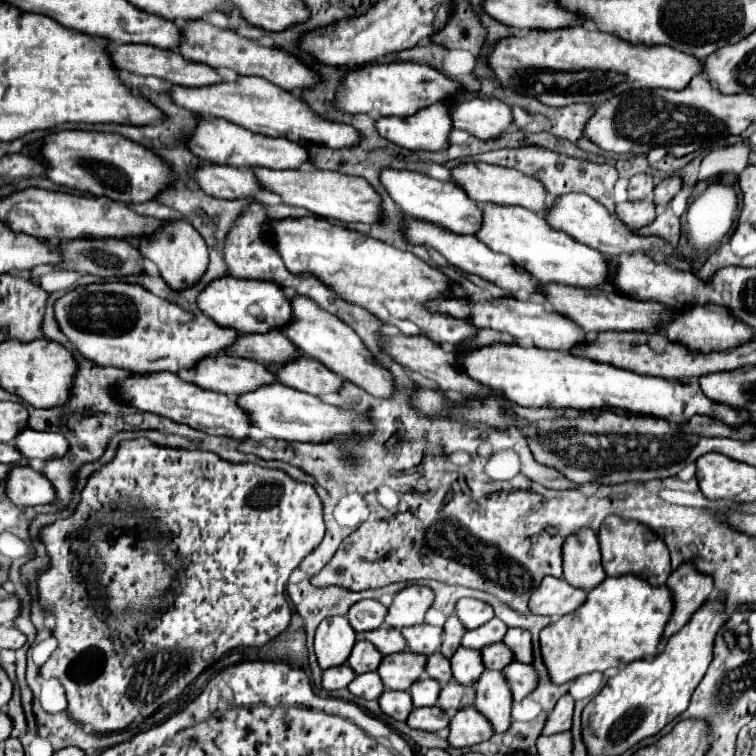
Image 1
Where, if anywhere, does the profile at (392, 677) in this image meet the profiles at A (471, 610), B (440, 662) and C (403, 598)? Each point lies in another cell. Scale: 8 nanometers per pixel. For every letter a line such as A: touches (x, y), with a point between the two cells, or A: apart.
A: apart
B: touches (425, 664)
C: apart

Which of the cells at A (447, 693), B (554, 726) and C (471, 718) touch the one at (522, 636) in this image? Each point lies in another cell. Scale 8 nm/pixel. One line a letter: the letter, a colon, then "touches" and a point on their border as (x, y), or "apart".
A: apart
B: apart
C: apart

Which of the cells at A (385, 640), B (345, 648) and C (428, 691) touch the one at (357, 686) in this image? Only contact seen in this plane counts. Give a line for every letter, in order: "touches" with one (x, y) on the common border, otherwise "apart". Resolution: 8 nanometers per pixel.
A: apart
B: apart
C: apart

